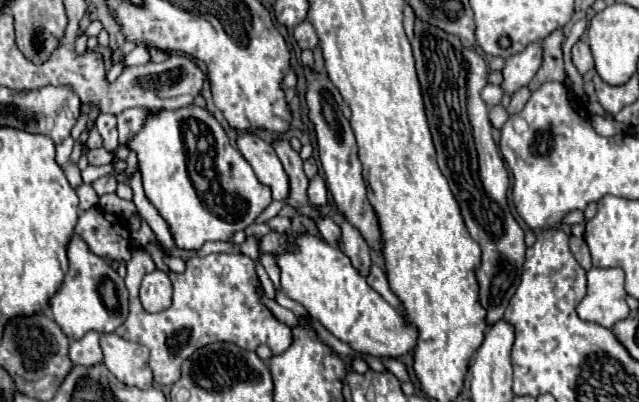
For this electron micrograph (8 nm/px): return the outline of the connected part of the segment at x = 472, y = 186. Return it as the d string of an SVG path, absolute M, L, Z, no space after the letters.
M415 20L415 38L411 46L439 170L449 182L471 238L481 246L481 264L477 266L475 276L479 282L479 304L487 312L487 326L491 326L503 318L503 312L519 286L527 246L521 226L509 212L509 174L493 140L487 104L481 100L489 68L485 60L475 50L465 48L457 36L441 32L421 20Z

